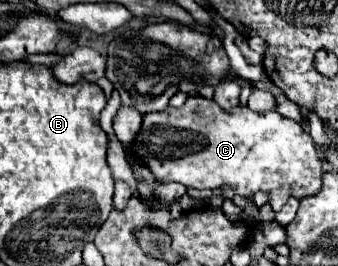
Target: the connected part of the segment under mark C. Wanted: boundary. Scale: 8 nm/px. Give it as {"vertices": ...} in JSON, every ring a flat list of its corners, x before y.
{"vertices":[[190,96,182,108,166,108,162,112,150,112,142,120,142,128,138,136,134,136,134,144,130,144,130,154,140,164,150,168,156,180,162,184,180,182,186,188,196,190,214,190,220,186,230,186,236,194,246,196,258,190,270,192,270,206,278,212,290,196,304,198,316,194,322,188,322,158,316,150,312,136,294,120,280,116,278,112,258,114,248,106,234,106,230,112,222,112,214,100,202,96]]}

